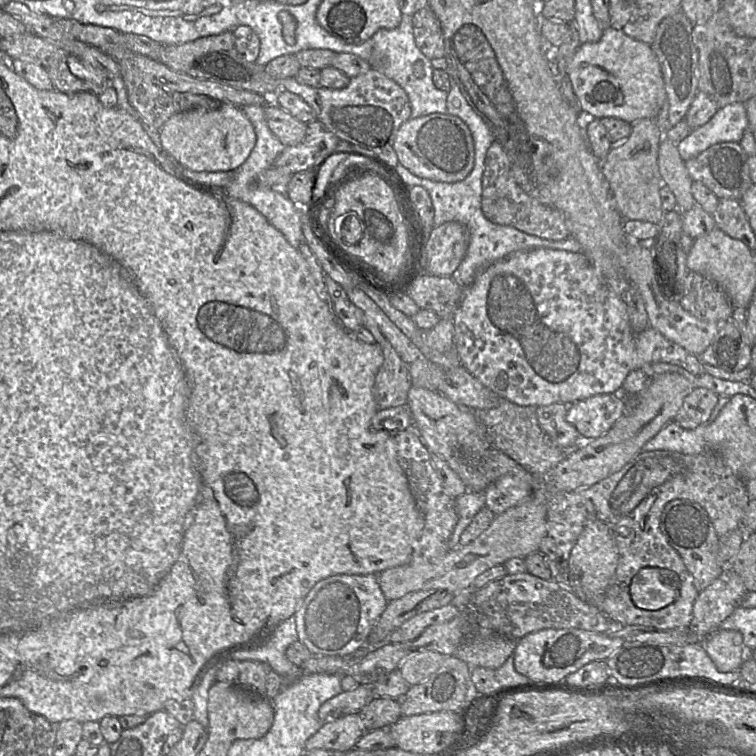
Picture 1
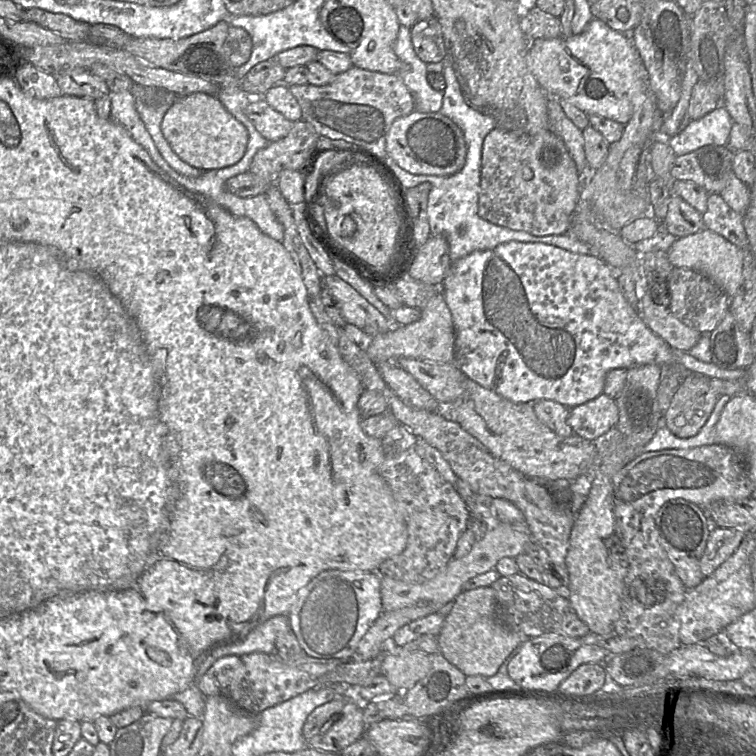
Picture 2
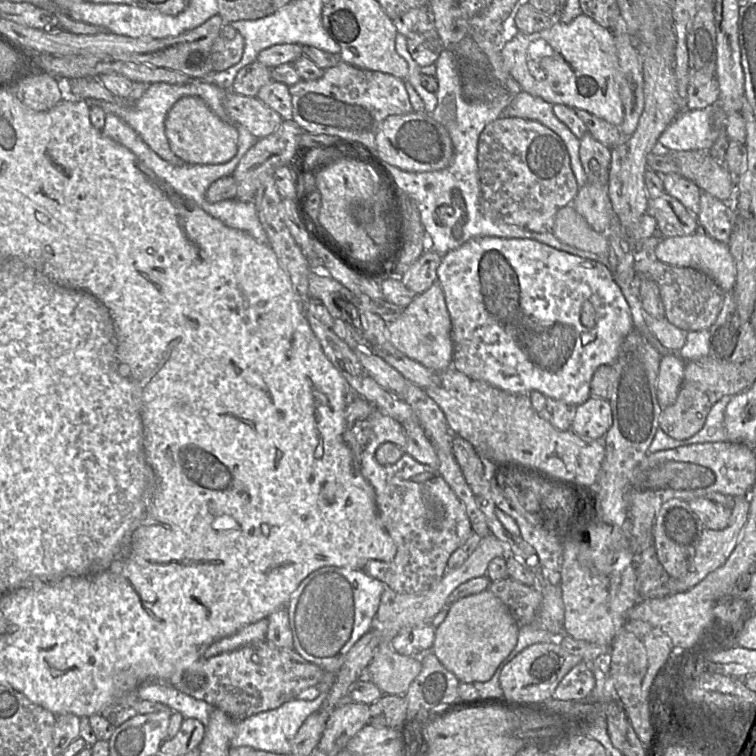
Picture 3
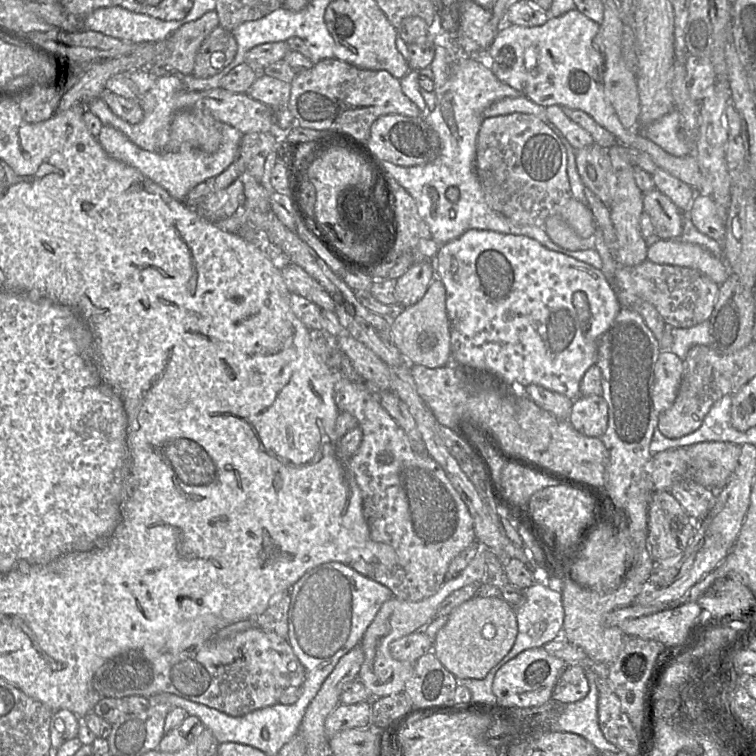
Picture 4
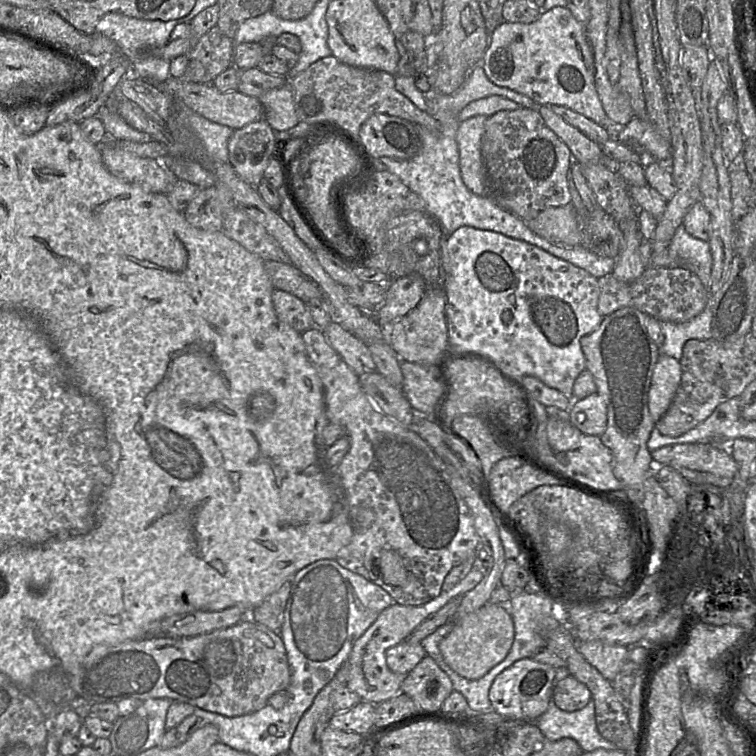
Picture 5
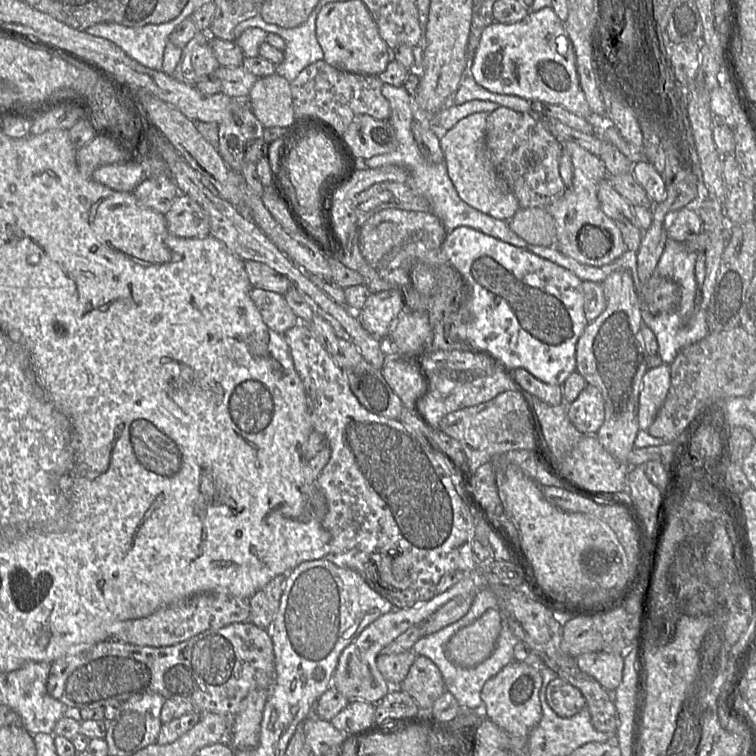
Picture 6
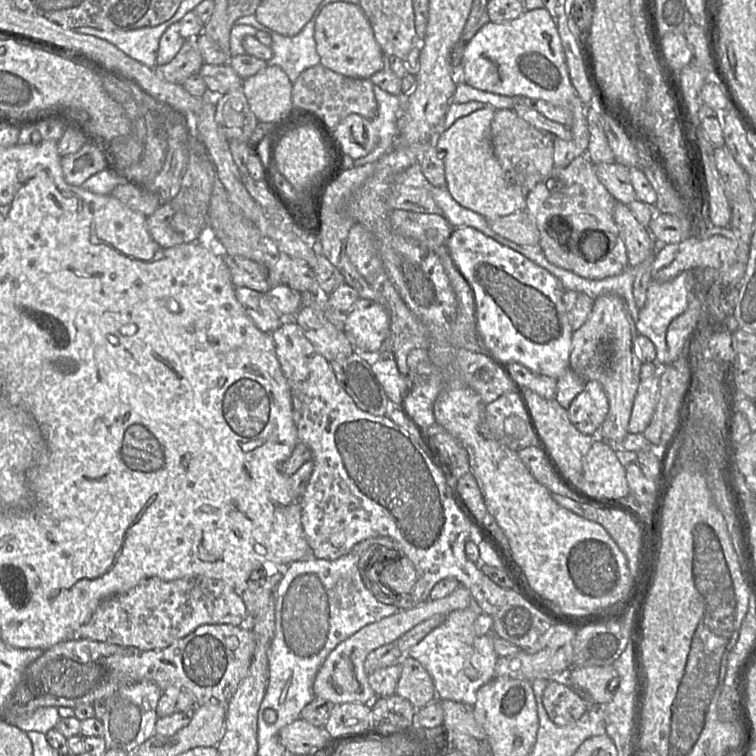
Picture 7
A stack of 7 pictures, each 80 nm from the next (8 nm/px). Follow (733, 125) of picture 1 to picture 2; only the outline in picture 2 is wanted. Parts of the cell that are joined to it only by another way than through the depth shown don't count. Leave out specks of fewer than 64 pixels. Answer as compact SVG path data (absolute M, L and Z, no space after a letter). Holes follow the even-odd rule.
M723 105L689 124L679 134L664 138L676 156L710 145L727 145L734 121Z

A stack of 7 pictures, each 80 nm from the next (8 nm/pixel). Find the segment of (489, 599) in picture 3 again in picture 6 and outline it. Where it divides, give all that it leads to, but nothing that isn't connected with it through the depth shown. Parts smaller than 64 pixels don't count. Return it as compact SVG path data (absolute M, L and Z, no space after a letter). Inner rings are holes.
M490 608L447 641L445 656L460 667L475 667L491 655L501 628L502 613L498 608Z

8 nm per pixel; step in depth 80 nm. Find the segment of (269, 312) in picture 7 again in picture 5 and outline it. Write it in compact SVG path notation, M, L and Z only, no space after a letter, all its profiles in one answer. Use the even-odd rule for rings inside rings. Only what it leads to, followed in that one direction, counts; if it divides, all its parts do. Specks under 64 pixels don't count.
M274 289L272 303L278 319L297 332L315 327L307 305L295 295Z

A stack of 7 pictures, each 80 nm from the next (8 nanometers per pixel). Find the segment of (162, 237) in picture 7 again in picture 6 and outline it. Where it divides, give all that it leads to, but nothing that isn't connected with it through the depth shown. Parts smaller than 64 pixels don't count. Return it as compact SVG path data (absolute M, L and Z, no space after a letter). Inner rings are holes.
M178 195L164 215L168 231L181 238L204 238L210 234L210 219L189 196Z

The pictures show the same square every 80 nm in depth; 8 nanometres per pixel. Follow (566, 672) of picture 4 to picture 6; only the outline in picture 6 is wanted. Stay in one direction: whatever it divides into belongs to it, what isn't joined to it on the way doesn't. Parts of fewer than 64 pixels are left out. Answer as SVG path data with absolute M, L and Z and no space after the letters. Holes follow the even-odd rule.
M560 677L548 683L546 701L550 708L562 718L572 717L586 706L586 700L581 692Z

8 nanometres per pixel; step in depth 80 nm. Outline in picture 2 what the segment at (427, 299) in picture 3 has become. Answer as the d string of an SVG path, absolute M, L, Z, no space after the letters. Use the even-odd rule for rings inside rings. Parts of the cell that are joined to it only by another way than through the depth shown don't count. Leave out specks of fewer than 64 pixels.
M438 293L428 301L421 309L421 317L418 321L408 325L399 325L393 330L373 336L366 353L376 365L394 362L400 357L436 363L454 362L455 331L452 315L443 294Z

